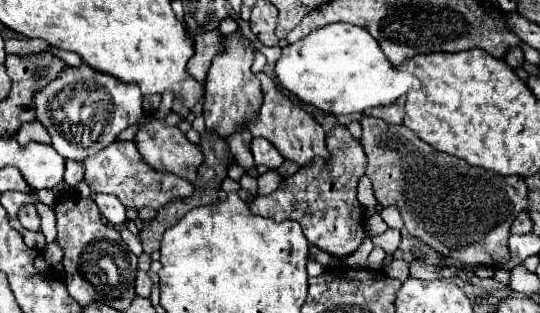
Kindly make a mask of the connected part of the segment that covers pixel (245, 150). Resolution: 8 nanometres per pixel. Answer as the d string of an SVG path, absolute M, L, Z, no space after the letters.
M241 130L241 132L233 134L231 140L227 140L231 154L235 156L235 164L241 166L245 172L249 172L255 166L253 156L251 156L251 146L249 146L251 140L253 140L253 136L249 130Z

